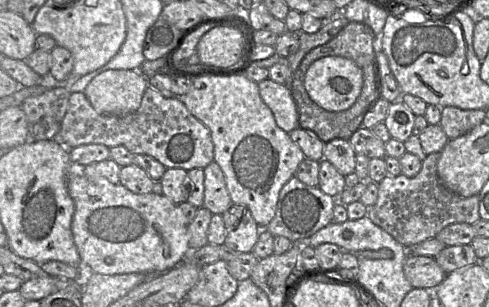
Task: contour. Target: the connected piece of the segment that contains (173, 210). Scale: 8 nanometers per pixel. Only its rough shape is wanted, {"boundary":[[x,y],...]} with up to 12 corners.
{"boundary":[[71,162],[84,268],[162,274],[190,248],[179,205]]}

